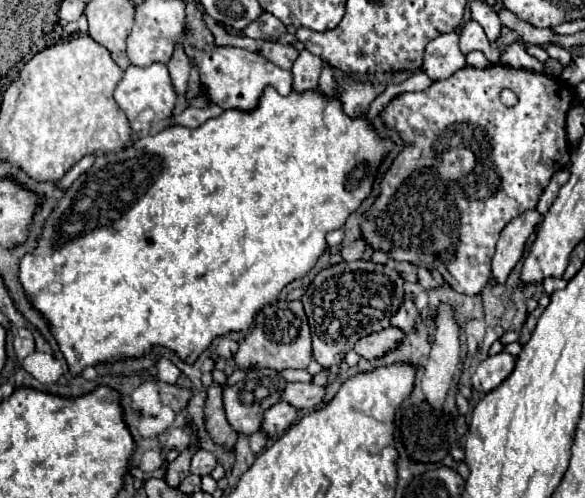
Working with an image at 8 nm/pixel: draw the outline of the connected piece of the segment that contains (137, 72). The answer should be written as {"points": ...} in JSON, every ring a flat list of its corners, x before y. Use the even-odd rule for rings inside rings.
{"points":[[152,63,148,67,136,67,136,65,130,65,126,71,124,71,124,77,120,79,120,83,116,85,116,91,114,91,114,99,116,103,120,105,120,109,126,113,128,121,130,121,130,127,140,133,148,127,146,121,140,121,140,115,150,109,154,113,154,119,160,121,160,119,168,119,172,117,172,109,174,109,174,103,176,103,176,91,172,87,172,79,170,79,170,73,168,73,168,67,166,63]]}

